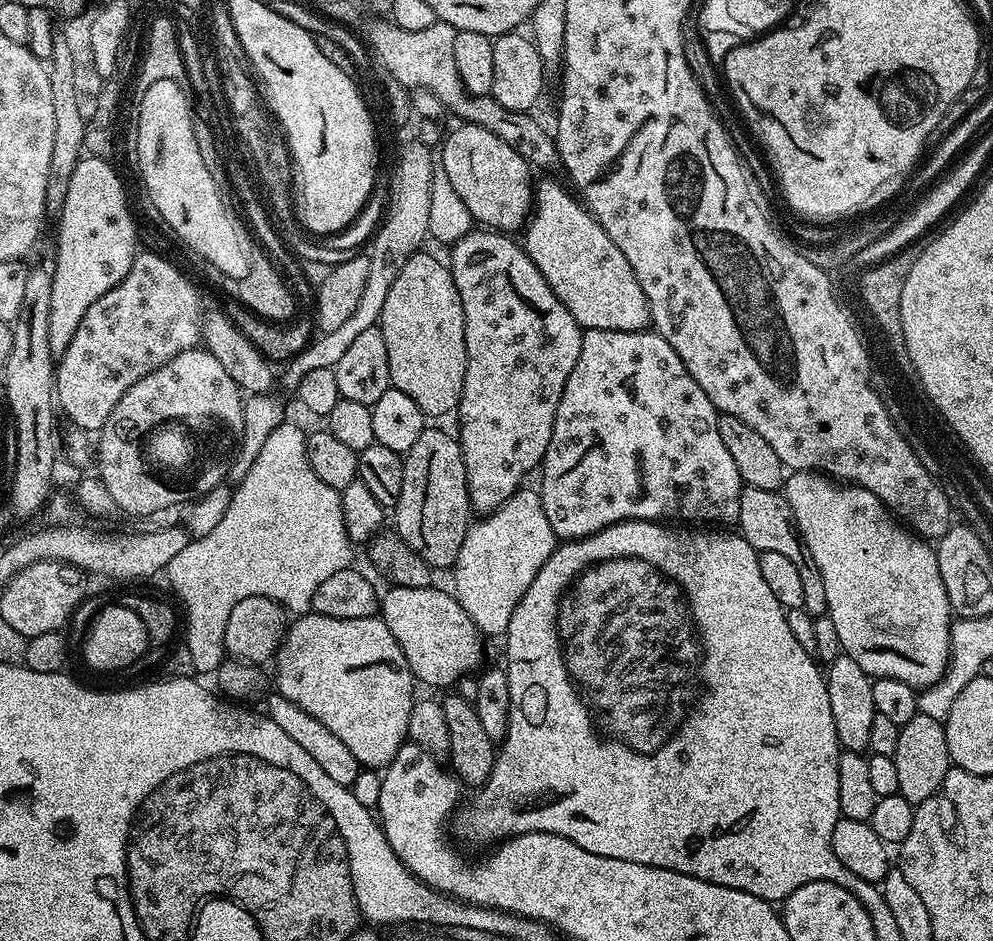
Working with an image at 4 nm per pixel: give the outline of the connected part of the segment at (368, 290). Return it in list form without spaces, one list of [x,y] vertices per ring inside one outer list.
[[[412,138],[408,145],[400,152],[396,160],[396,169],[392,172],[392,197],[388,200],[388,213],[384,216],[384,225],[376,232],[372,240],[372,249],[366,252],[370,271],[366,273],[366,287],[358,298],[358,306],[342,326],[335,330],[320,332],[301,350],[293,360],[287,361],[284,372],[284,384],[288,390],[295,390],[298,382],[310,374],[310,370],[335,368],[355,340],[364,331],[377,327],[380,323],[382,306],[386,306],[386,297],[390,295],[390,286],[394,286],[394,278],[398,278],[402,266],[416,252],[421,251],[423,240],[428,235],[430,222],[430,182],[434,167],[434,152],[431,147],[423,145],[417,138]]]

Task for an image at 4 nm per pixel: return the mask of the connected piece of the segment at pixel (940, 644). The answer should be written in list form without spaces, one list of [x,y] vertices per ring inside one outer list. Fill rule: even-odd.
[[[793,471],[784,481],[782,495],[790,502],[803,536],[826,586],[826,615],[838,629],[843,655],[858,662],[873,678],[898,678],[923,690],[944,676],[950,658],[950,634],[954,613],[939,573],[936,548],[913,534],[870,490],[841,482],[819,472]]]

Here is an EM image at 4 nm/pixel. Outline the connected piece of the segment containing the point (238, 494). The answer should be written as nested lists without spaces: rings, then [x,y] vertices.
[[[285,422],[277,426],[263,443],[258,458],[254,458],[254,466],[250,466],[246,478],[242,478],[232,488],[230,506],[227,507],[222,522],[207,536],[192,538],[188,546],[170,559],[166,577],[172,583],[173,590],[180,595],[184,612],[188,615],[188,633],[185,634],[183,643],[194,657],[197,673],[215,673],[224,663],[226,622],[230,622],[230,610],[234,610],[242,598],[270,594],[289,613],[304,614],[312,607],[314,590],[318,590],[318,586],[322,586],[330,574],[353,563],[354,544],[344,528],[341,493],[326,486],[326,482],[314,474],[306,454],[305,439],[305,429],[300,429],[296,424]]]

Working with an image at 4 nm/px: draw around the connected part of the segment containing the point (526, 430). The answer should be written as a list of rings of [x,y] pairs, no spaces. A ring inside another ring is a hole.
[[[473,230],[460,237],[450,248],[450,252],[452,252],[450,271],[462,302],[466,354],[468,355],[466,378],[462,382],[462,398],[458,409],[458,417],[460,416],[458,439],[466,466],[468,502],[475,511],[477,508],[480,514],[490,513],[498,506],[502,506],[502,502],[506,502],[506,498],[510,498],[527,481],[524,479],[532,471],[533,475],[543,465],[544,455],[550,446],[550,438],[554,430],[554,418],[558,414],[558,402],[562,398],[566,378],[570,378],[570,370],[574,370],[574,362],[578,362],[578,350],[582,346],[582,329],[574,318],[574,314],[570,314],[570,310],[566,310],[566,306],[562,306],[562,302],[558,302],[554,290],[550,290],[550,286],[546,282],[546,278],[542,278],[538,266],[534,266],[534,262],[530,262],[530,258],[524,253],[523,247],[517,241],[515,244],[512,240],[515,239],[511,235],[495,230]]]

